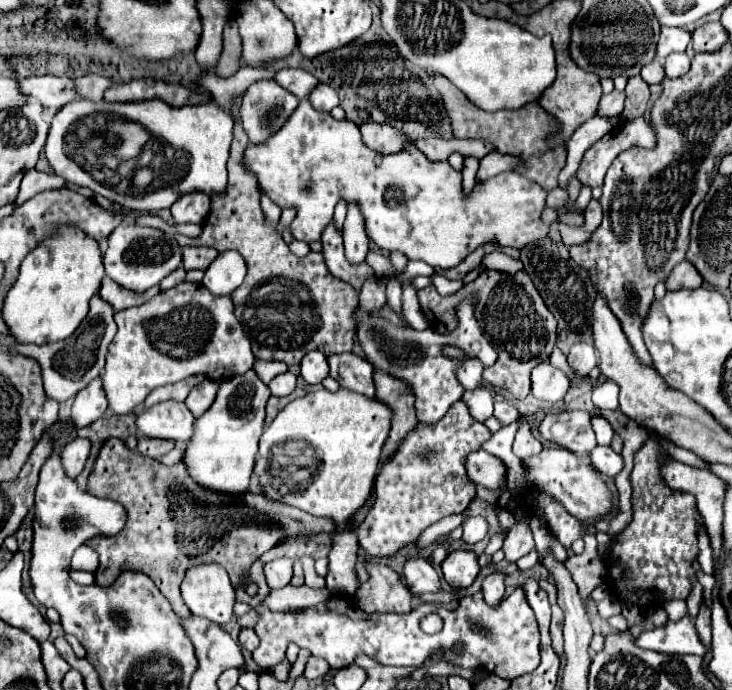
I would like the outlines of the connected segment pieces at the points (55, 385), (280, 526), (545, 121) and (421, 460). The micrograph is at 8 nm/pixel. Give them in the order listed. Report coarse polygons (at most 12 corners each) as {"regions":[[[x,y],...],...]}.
{"regions":[[[98,294],[78,330],[46,346],[36,358],[46,398],[76,396],[106,364],[114,308]],[[104,442],[88,492],[126,528],[96,584],[152,578],[180,618],[188,568],[238,576],[330,518],[264,494],[214,494],[186,464]],[[436,76],[456,138],[520,158],[514,170],[558,188],[566,150],[546,152],[556,122],[536,102],[484,112]],[[462,400],[418,424],[356,530],[390,556],[468,508],[462,460],[488,438]]]}

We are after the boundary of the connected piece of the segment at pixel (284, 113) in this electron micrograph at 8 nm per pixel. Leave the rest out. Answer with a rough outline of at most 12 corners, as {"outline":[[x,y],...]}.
{"outline":[[272,80],[248,86],[242,126],[264,142],[298,98]]}

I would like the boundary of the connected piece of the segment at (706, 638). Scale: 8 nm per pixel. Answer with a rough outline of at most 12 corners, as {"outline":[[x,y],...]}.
{"outline":[[700,604],[694,624],[702,642],[710,648],[710,608]]}

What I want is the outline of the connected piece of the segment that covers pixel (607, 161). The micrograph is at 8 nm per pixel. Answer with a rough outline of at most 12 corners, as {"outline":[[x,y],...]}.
{"outline":[[644,116],[610,130],[584,154],[576,176],[602,186],[616,154],[654,148]]}

